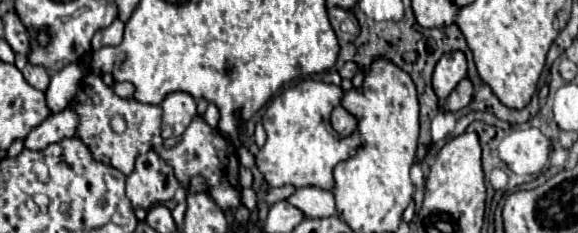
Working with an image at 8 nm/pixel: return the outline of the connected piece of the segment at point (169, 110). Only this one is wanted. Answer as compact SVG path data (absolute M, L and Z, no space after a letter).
M173 91L161 101L159 107L163 111L163 123L161 123L163 147L173 147L187 129L187 125L197 115L197 103L189 93Z

